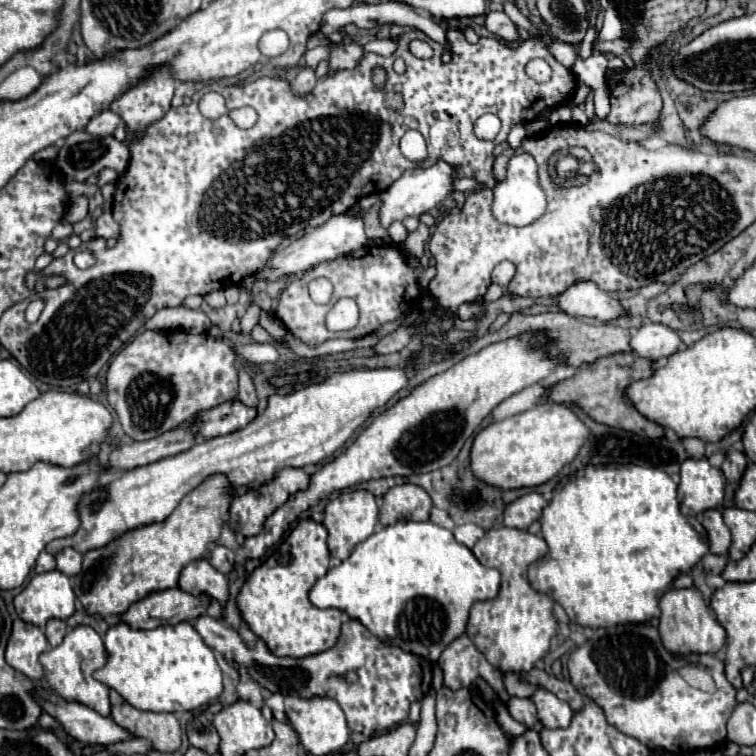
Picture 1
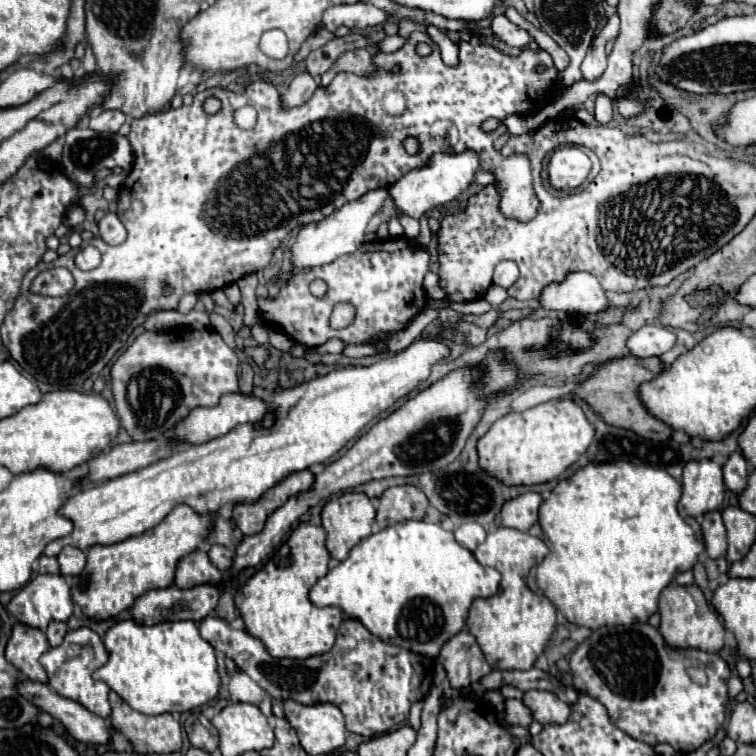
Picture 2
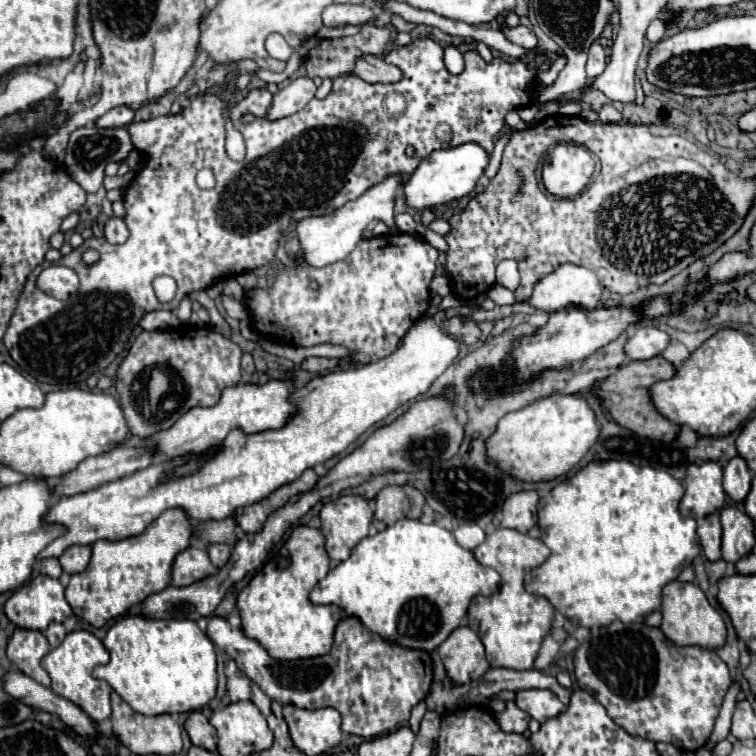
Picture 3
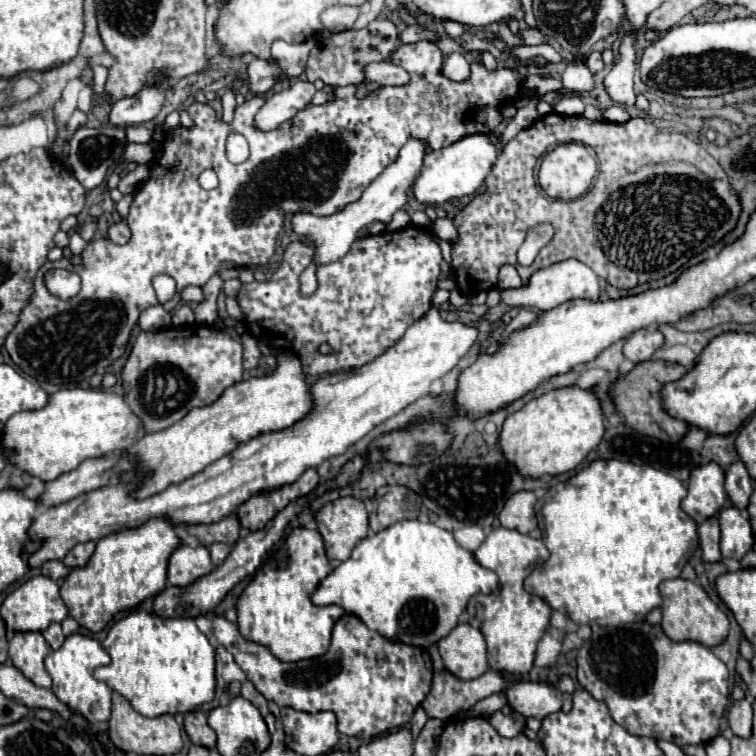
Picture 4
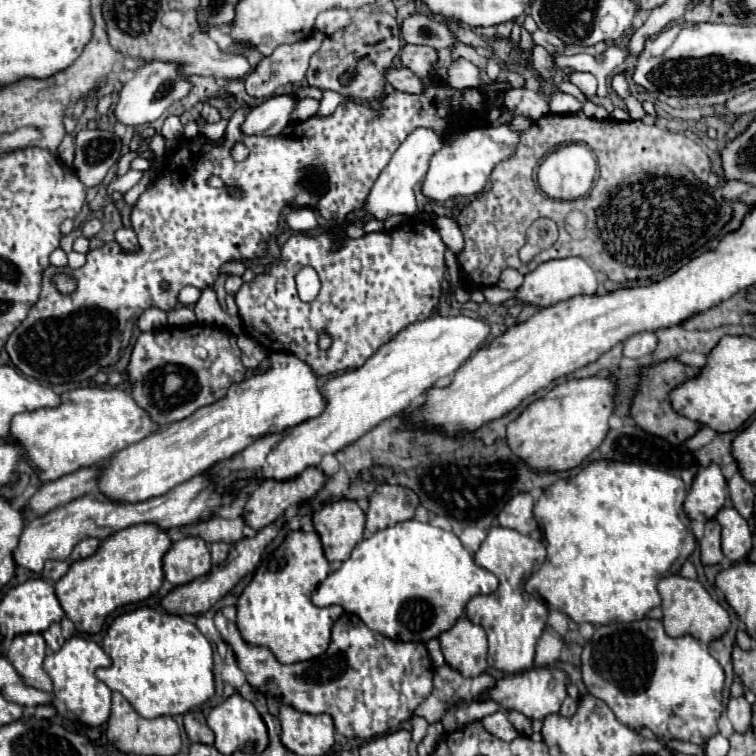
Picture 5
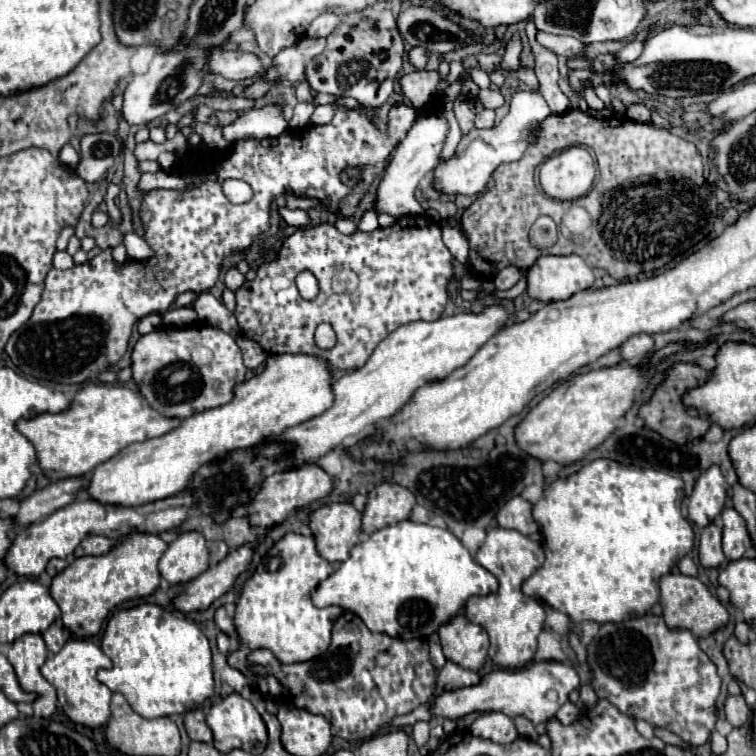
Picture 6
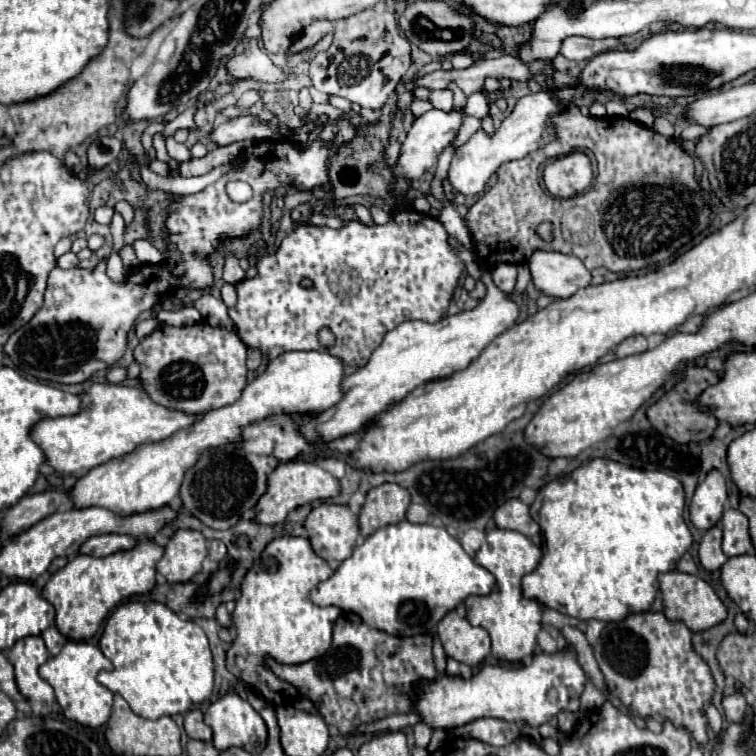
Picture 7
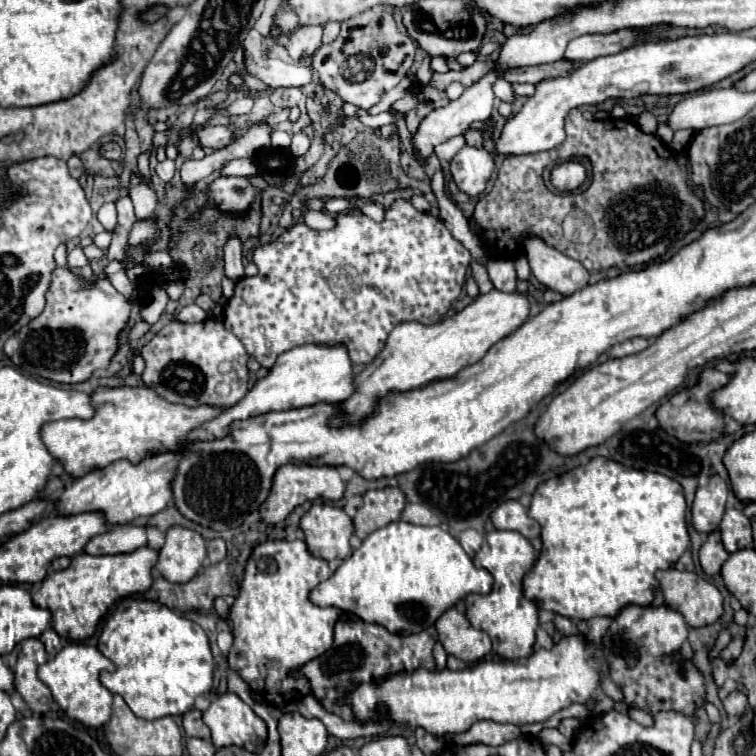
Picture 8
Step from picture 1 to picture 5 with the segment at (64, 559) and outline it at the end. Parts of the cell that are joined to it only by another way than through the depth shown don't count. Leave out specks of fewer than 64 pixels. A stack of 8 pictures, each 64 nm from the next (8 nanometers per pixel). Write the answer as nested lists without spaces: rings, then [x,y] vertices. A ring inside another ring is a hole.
[[[88,538],[88,540],[82,540],[80,544],[76,544],[76,548],[72,550],[70,554],[70,562],[76,562],[76,560],[82,560],[82,558],[88,558],[96,552],[100,540],[98,538]]]

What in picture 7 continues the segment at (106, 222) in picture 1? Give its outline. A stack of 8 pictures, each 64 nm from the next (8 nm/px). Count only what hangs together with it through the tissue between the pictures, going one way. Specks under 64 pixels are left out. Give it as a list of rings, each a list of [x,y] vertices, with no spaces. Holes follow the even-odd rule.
[[[134,240],[132,244],[134,252],[136,252],[136,258],[142,262],[142,264],[158,264],[162,258],[162,252],[158,248],[154,248],[150,242],[146,240]]]

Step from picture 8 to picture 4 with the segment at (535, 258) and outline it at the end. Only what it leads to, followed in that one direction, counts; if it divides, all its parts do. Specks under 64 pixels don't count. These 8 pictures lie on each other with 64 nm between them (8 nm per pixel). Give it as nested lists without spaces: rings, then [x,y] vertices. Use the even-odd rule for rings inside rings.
[[[564,260],[560,264],[552,264],[552,268],[544,268],[532,274],[528,286],[516,290],[500,290],[500,298],[508,306],[528,306],[538,310],[552,310],[568,300],[584,298],[584,300],[600,300],[600,280],[586,264],[578,260]]]

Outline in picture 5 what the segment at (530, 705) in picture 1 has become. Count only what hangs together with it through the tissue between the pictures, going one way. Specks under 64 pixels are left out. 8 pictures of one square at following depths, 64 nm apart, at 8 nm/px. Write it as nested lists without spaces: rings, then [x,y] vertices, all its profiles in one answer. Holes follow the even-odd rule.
[[[502,710],[496,712],[496,714],[490,714],[486,718],[482,718],[482,724],[484,724],[484,728],[488,732],[492,732],[500,740],[510,742],[510,740],[514,740],[518,736],[518,730],[510,724],[510,720],[506,718],[506,714]]]

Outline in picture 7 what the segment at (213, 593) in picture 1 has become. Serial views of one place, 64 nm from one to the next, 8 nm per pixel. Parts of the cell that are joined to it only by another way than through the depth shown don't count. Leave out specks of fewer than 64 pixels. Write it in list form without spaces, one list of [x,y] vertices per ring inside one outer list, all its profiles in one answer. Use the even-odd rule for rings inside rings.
[[[178,530],[166,544],[164,556],[156,570],[168,582],[190,582],[202,572],[202,562],[208,556],[206,538],[196,530]]]

